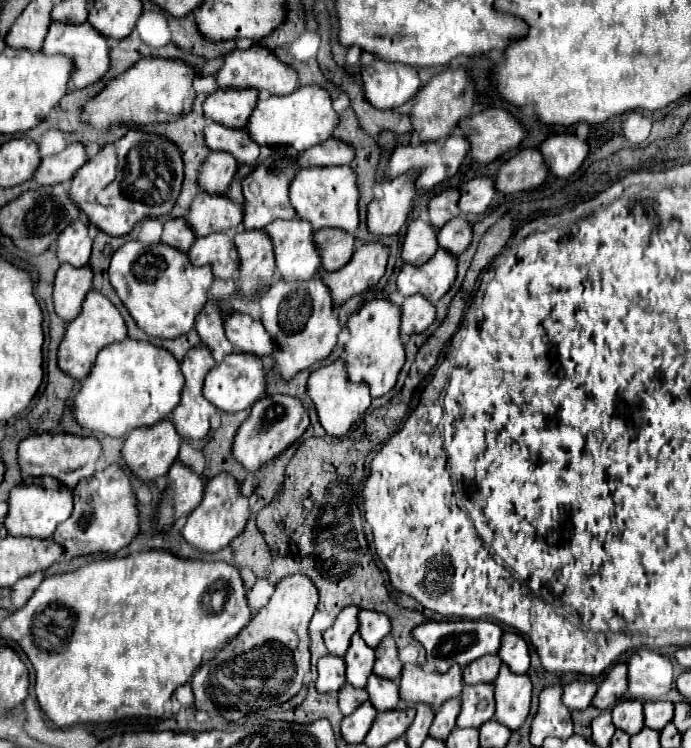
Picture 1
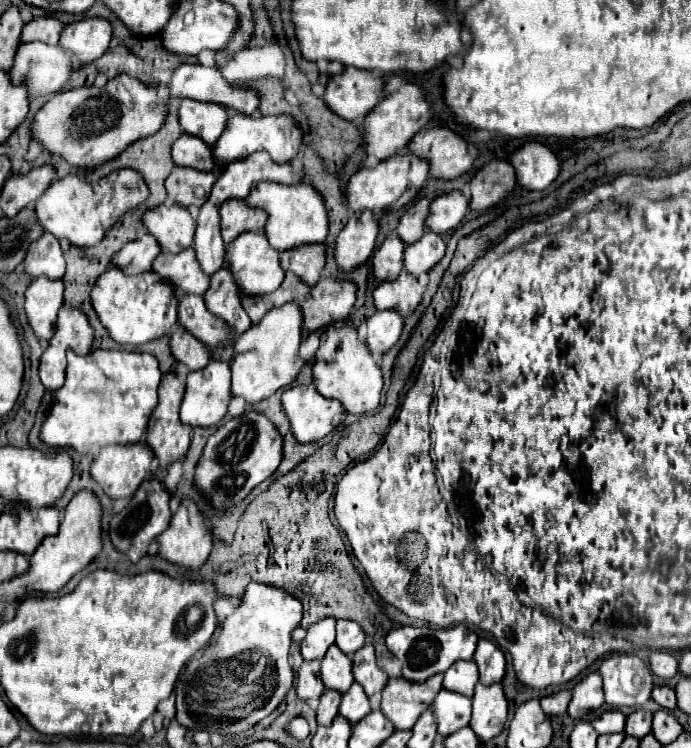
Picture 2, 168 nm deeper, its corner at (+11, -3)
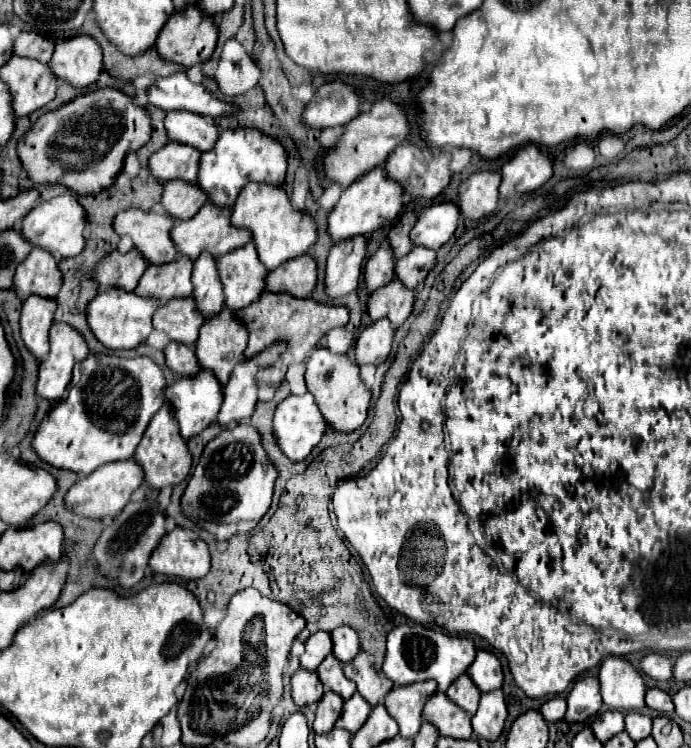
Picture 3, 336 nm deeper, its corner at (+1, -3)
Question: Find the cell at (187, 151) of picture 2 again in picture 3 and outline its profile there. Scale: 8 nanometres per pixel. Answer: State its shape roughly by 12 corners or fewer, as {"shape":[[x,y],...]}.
{"shape":[[169,142],[151,156],[163,182],[195,182],[201,152]]}

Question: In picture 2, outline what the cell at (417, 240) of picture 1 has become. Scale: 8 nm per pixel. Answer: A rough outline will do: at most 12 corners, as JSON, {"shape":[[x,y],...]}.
{"shape":[[391,234],[371,256],[375,282],[403,270],[405,244]]}

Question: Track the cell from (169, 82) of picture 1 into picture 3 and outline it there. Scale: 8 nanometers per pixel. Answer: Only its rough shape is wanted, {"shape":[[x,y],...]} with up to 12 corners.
{"shape":[[101,88],[39,116],[33,182],[99,192],[147,144],[149,112]]}

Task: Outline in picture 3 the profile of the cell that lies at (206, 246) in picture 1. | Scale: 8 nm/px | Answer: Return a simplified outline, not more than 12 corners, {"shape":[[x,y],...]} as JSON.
{"shape":[[193,262],[151,264],[135,292],[163,302],[193,296]]}

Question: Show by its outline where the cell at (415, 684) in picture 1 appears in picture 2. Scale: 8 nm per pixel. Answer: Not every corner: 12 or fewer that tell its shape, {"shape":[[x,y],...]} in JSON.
{"shape":[[391,678],[381,712],[397,730],[411,730],[443,688],[425,682]]}

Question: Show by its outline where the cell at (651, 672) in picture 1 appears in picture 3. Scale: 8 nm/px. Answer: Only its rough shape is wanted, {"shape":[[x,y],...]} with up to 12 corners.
{"shape":[[621,656],[599,672],[613,710],[645,708],[645,676]]}

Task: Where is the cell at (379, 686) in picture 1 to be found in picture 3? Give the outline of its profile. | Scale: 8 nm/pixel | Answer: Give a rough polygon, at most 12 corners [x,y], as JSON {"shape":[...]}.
{"shape":[[359,692],[343,704],[335,726],[357,732],[371,714]]}

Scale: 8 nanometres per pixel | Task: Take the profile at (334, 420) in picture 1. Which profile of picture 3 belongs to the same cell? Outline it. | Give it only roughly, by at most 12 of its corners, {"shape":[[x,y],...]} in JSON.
{"shape":[[309,392],[275,410],[285,456],[303,460],[327,432]]}

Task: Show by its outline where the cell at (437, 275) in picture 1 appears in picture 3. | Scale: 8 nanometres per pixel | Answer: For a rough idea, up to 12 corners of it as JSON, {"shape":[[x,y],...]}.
{"shape":[[393,280],[371,294],[371,320],[401,326],[415,290]]}

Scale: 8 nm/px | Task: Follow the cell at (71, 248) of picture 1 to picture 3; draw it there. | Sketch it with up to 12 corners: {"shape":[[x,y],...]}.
{"shape":[[33,248],[17,268],[15,290],[53,298],[63,286],[57,258]]}

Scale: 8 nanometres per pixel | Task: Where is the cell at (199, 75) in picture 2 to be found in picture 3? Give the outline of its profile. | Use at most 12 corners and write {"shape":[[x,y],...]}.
{"shape":[[185,72],[159,78],[149,104],[209,118],[239,112]]}

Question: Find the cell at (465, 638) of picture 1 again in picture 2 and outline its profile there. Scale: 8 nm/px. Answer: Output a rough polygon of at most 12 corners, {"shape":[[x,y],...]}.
{"shape":[[463,624],[399,626],[385,646],[405,680],[423,682],[471,660],[477,634]]}

